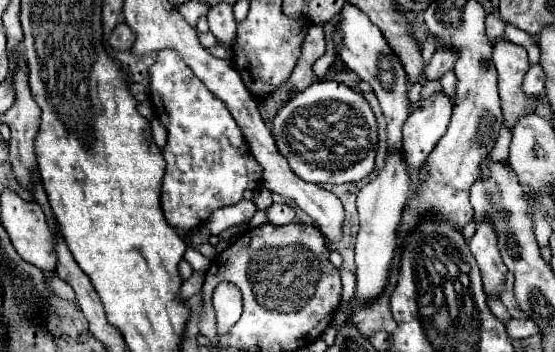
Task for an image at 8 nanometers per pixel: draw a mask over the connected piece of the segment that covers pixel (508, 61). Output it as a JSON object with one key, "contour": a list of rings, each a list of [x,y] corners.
{"contour":[[[499,40],[493,46],[493,62],[499,74],[499,96],[503,106],[503,124],[513,128],[513,124],[527,114],[533,114],[539,98],[523,94],[523,76],[529,70],[527,50],[509,40]]]}

